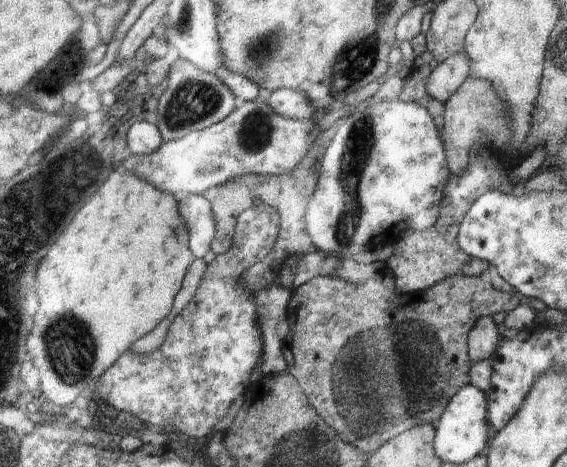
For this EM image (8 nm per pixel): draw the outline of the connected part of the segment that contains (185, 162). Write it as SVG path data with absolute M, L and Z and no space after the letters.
M245 102L237 110L209 128L163 141L153 154L133 154L123 164L129 172L135 172L133 175L143 176L141 179L175 194L180 201L188 194L203 194L238 176L292 173L319 136L313 120L291 120L276 113L267 102Z

